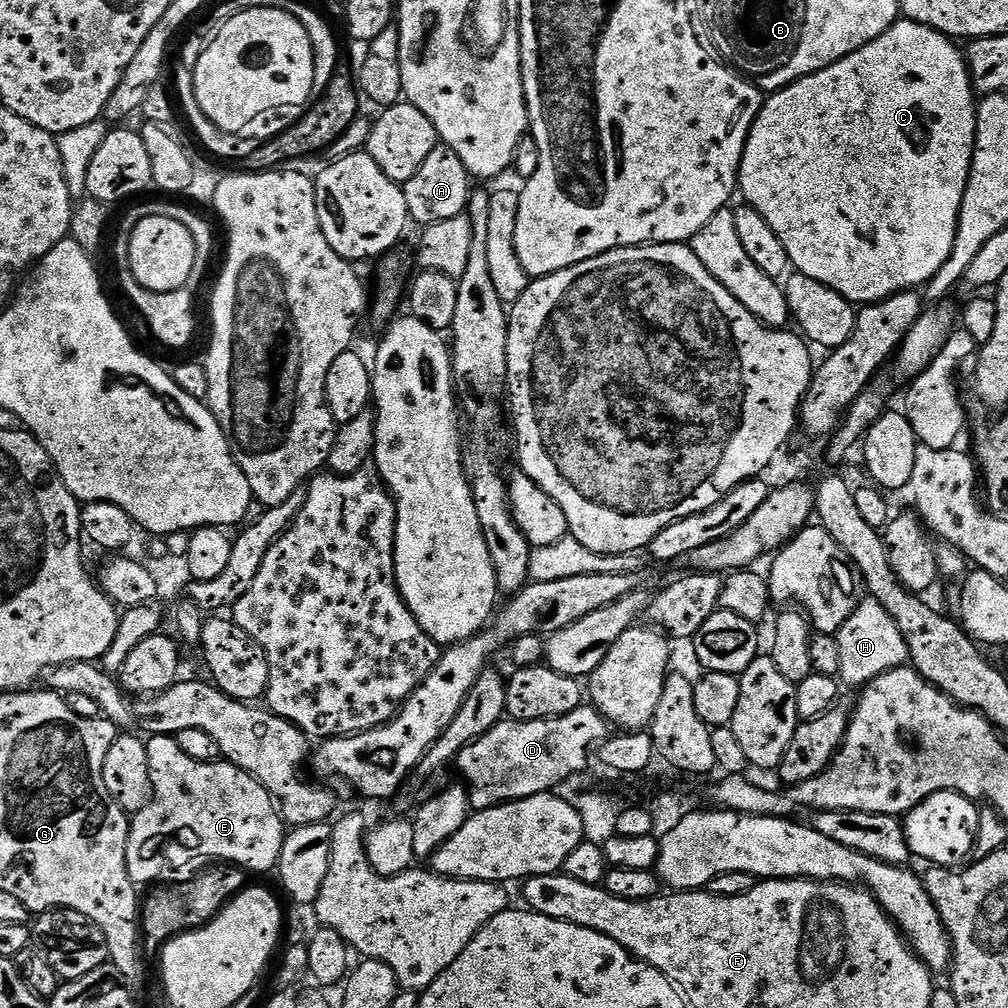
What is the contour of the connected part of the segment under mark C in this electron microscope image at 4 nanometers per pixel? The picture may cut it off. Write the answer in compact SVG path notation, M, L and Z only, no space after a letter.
M897 19L881 36L874 38L874 42L854 50L854 54L846 54L846 58L796 80L793 84L784 84L781 92L774 93L769 100L767 97L761 103L760 113L754 118L740 163L739 195L744 195L747 204L758 210L766 222L770 222L770 230L774 230L782 246L786 246L791 267L799 275L809 276L830 286L845 296L853 306L877 304L899 292L927 285L928 281L936 277L938 270L942 270L942 262L950 258L950 250L954 250L962 198L966 194L976 149L978 107L978 96L972 87L968 62L959 46L953 37L930 26L922 26L913 20Z

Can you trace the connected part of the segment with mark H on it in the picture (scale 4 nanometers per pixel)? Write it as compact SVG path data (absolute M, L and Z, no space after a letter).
M861 599L835 637L842 658L838 677L841 685L849 684L850 687L860 690L882 674L905 667L909 663L908 647L902 638L902 630L898 630L894 618L886 614L886 610L877 600Z

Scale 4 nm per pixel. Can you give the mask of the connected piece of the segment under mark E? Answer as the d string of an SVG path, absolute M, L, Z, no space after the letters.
M152 736L147 746L152 790L146 807L131 817L126 846L126 866L133 884L155 885L167 872L188 868L195 860L231 864L248 874L273 871L279 865L286 835L284 817L277 801L253 776L223 758L194 762L178 750L175 736Z

